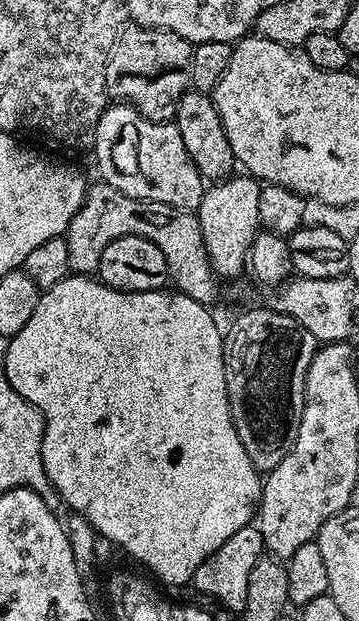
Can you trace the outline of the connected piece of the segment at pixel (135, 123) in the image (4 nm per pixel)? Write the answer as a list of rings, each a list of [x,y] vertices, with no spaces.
[[[118,102],[112,103],[110,106],[104,108],[101,118],[95,127],[95,146],[93,149],[95,155],[95,164],[99,167],[102,183],[113,186],[121,194],[125,194],[134,200],[146,200],[148,204],[164,204],[170,208],[181,208],[184,210],[198,209],[201,198],[205,191],[205,181],[200,176],[197,166],[189,158],[189,150],[185,150],[185,142],[181,142],[181,134],[179,128],[173,122],[160,122],[158,120],[147,120],[136,108],[130,108],[128,104],[120,104]]]

